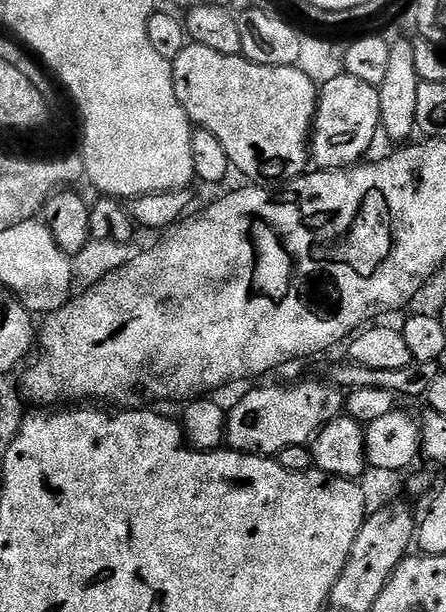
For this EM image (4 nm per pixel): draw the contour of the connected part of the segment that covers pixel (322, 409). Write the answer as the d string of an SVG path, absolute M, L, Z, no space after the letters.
M309 379L306 383L293 383L290 387L257 387L249 391L227 411L225 443L244 455L276 457L291 445L304 447L312 444L322 427L342 414L346 396L328 381L320 383Z

